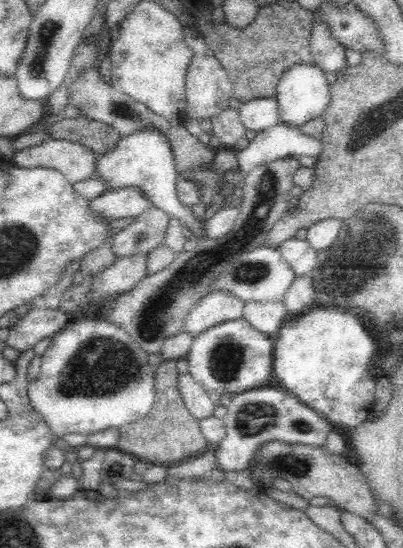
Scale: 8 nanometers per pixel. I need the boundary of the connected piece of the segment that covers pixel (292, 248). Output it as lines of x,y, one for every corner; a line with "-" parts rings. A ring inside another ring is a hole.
289,238
281,242
277,249
297,277
311,272
317,266
317,251
306,240

